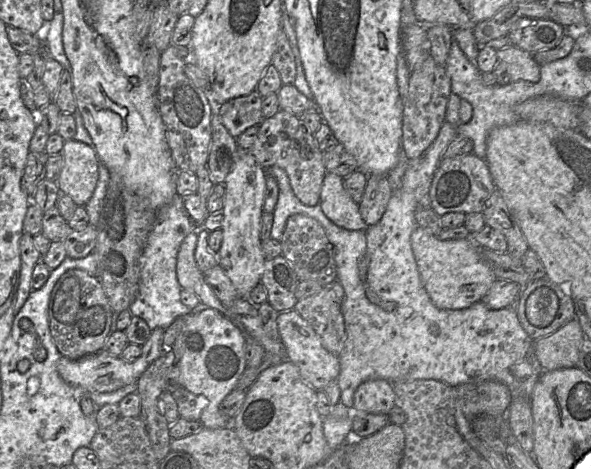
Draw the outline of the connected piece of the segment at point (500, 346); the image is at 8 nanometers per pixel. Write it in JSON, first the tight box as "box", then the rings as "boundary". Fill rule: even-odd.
{"box":[265,121,544,419],"boundary":[[[446,121],[435,142],[418,158],[409,160],[401,187],[395,189],[380,221],[368,226],[366,231],[348,230],[333,223],[323,213],[319,204],[307,206],[294,194],[286,172],[278,166],[265,168],[267,174],[273,176],[279,186],[279,196],[273,210],[273,224],[270,236],[280,240],[287,219],[294,214],[303,214],[317,220],[325,229],[330,243],[333,245],[334,260],[337,266],[337,281],[344,288],[344,299],[341,311],[346,329],[344,349],[339,356],[340,373],[338,384],[340,401],[332,406],[327,417],[344,419],[354,417],[353,400],[357,387],[370,379],[384,379],[394,384],[408,380],[436,380],[449,386],[465,383],[495,381],[506,385],[512,399],[514,397],[530,397],[537,383],[544,374],[544,353],[528,334],[518,319],[514,308],[500,310],[489,309],[482,301],[461,310],[442,310],[431,301],[422,285],[418,267],[411,245],[411,236],[417,228],[415,213],[423,196],[429,194],[435,172],[444,159],[449,144],[458,135],[457,127]],[[366,254],[367,272],[365,276],[359,272],[359,259]]]}

